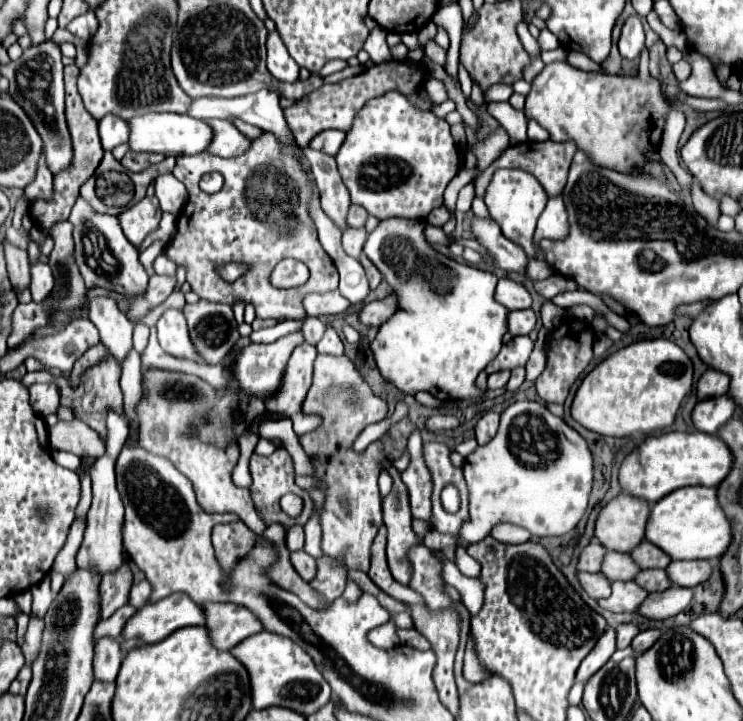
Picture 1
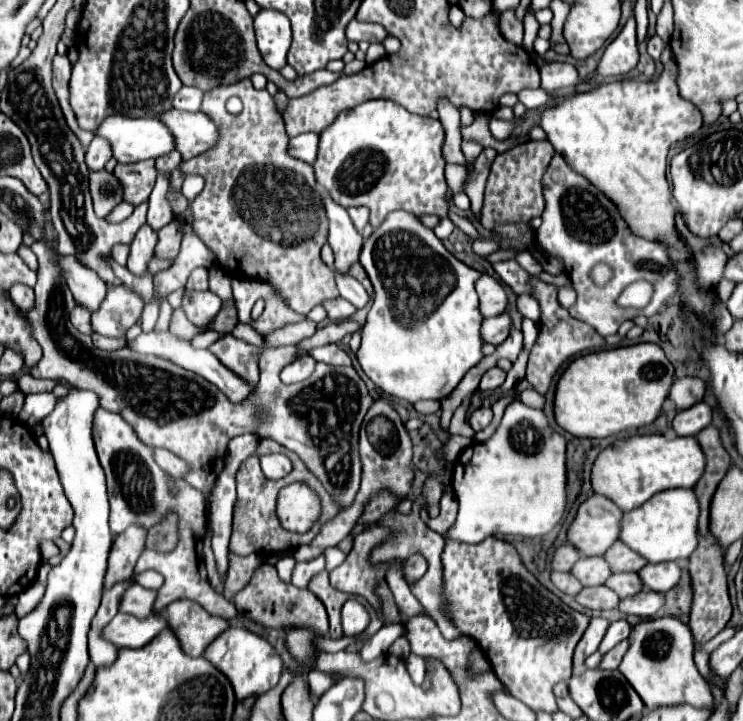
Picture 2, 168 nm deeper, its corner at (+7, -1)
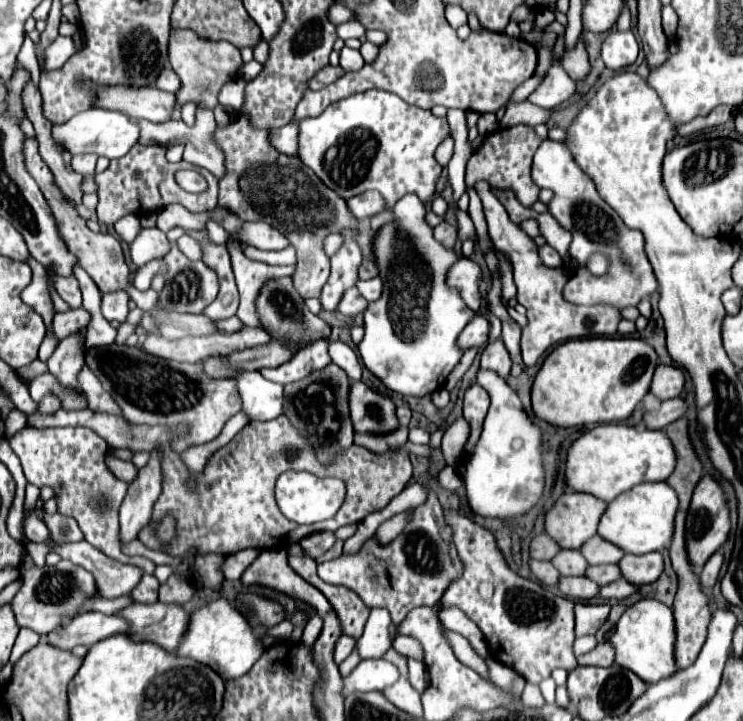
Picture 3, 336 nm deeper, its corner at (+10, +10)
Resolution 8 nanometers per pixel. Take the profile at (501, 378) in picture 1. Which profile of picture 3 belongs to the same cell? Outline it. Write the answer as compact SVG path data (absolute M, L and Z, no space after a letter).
M495 340L485 346L485 350L481 352L481 368L497 372L501 378L509 376L511 358L509 358L509 352L507 352L503 340Z

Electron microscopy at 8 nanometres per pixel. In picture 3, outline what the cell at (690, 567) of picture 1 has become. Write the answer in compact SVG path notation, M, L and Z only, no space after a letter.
M649 552L649 554L641 554L641 556L625 554L617 566L621 570L621 576L627 582L643 586L643 584L651 584L653 580L659 578L659 574L663 572L663 558L659 552Z

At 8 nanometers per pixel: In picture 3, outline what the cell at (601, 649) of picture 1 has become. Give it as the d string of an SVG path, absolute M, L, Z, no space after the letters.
M575 602L575 634L585 636L585 634L595 634L607 620L611 606L609 604L583 604Z

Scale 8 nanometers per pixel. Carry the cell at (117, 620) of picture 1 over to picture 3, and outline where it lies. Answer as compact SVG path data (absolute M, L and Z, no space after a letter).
M145 574L141 578L141 584L137 584L137 588L131 592L135 602L143 602L143 604L155 604L159 598L159 580L151 574Z

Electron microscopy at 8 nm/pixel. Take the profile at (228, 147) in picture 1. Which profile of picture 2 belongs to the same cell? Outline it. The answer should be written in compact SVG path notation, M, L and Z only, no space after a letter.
M174 109L168 111L168 115L158 115L158 119L164 119L168 129L176 135L176 149L184 159L202 155L220 139L218 125L204 113L186 113Z

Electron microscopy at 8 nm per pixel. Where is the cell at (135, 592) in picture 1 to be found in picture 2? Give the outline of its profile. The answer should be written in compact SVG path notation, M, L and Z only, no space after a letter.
M144 571L136 577L136 583L140 583L142 587L148 587L148 589L158 589L162 585L162 577L154 571Z

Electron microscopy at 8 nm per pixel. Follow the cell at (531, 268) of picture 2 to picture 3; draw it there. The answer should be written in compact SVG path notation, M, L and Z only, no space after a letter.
M545 244L543 248L539 248L539 256L541 256L541 260L543 260L543 264L545 264L545 266L557 268L557 266L561 266L561 264L563 264L563 260L561 260L559 252L557 252L555 248L551 248L549 244Z

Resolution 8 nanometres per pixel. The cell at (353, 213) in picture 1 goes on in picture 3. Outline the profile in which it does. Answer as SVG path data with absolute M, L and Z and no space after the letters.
M369 190L365 194L353 196L347 200L347 204L349 204L349 210L353 212L353 216L359 220L371 218L371 216L375 216L387 208L385 200L381 198L381 194L377 190Z

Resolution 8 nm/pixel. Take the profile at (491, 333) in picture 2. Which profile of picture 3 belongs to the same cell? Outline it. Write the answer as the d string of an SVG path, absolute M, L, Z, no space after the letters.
M475 316L465 330L459 334L457 344L461 350L467 348L475 348L475 346L485 346L487 344L487 336L489 336L489 320L485 316Z

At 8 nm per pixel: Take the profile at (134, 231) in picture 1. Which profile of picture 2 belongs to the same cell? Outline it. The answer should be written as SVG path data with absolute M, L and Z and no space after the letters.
M144 223L134 241L130 243L130 255L128 255L128 269L132 273L144 273L146 271L146 265L148 265L148 259L154 255L154 245L156 245L156 231Z

